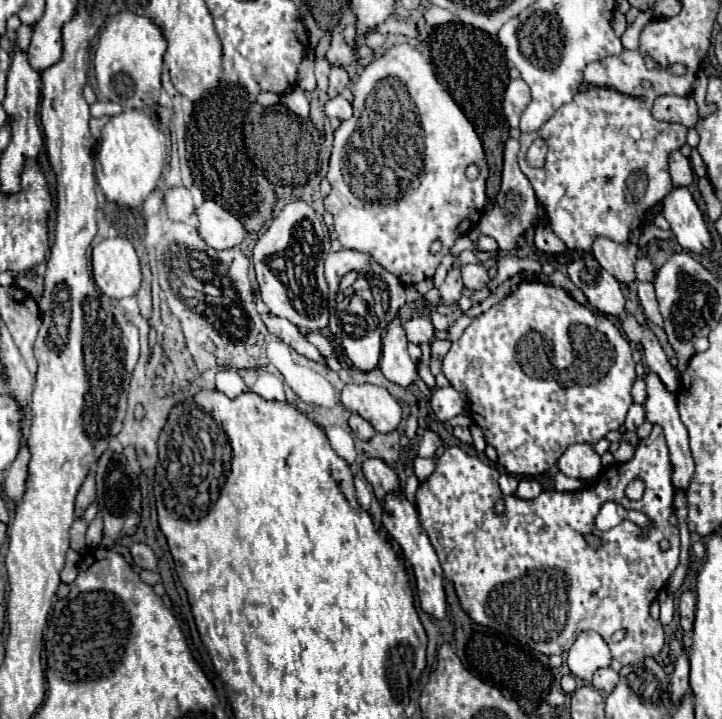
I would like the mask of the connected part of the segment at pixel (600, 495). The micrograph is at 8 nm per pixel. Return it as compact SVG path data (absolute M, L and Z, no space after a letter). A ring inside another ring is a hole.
M654 424L654 430L650 432L650 436L638 442L636 452L634 452L634 458L628 460L628 462L616 462L616 464L612 464L612 466L606 466L590 488L582 488L582 490L576 490L576 492L556 492L556 490L552 490L552 492L542 492L538 498L522 500L522 498L518 498L518 496L514 496L514 494L512 494L512 496L504 496L502 490L498 488L498 476L500 476L500 474L498 474L496 468L484 464L484 462L482 462L480 458L476 458L476 456L466 454L466 452L460 450L458 446L452 446L452 448L446 448L446 450L444 450L444 454L442 454L442 456L438 458L438 462L436 462L436 470L434 470L424 482L420 482L420 486L418 486L418 490L416 490L416 510L418 510L418 518L420 518L422 526L424 526L424 530L428 532L430 542L432 542L434 550L436 550L436 554L438 554L438 558L440 558L440 564L442 564L442 568L444 568L446 580L450 580L450 582L454 584L454 588L456 588L456 594L458 594L458 598L460 598L460 604L462 604L464 612L466 612L476 624L494 628L494 630L498 630L498 632L502 632L502 634L510 634L510 636L516 638L518 642L530 646L532 650L542 652L542 654L546 654L546 656L568 652L570 646L574 644L574 638L576 638L580 632L586 632L586 630L598 632L598 634L604 638L604 642L610 646L612 656L614 656L622 666L640 662L642 658L648 658L648 656L656 656L656 654L662 650L662 646L664 646L664 632L662 632L660 620L654 620L654 618L650 616L648 608L650 608L652 600L658 596L658 592L666 586L670 574L676 570L676 566L678 566L678 556L680 556L680 534L678 534L678 528L668 522L670 514L674 512L674 486L672 486L672 464L670 464L668 446L666 446L666 440L664 440L664 434L662 434L662 426ZM636 478L640 478L640 480L644 482L644 496L642 496L640 500L632 500L632 502L630 502L630 500L626 498L624 490L626 490L628 482L632 482L632 480L636 480ZM498 500L504 500L504 512L502 512L502 514L496 514L496 512L494 512L494 504L496 504ZM610 500L616 502L616 504L620 504L624 510L642 510L644 514L648 514L648 516L656 522L656 526L654 526L654 528L642 528L642 530L640 530L634 522L622 520L616 528L610 528L610 530L606 530L606 532L600 532L600 530L594 526L594 518L596 518L600 506L602 506L604 502L610 502ZM664 538L668 538L670 544L672 544L672 548L670 548L668 552L662 552L660 546L658 546L660 540L664 540ZM616 630L626 630L624 640L620 640L620 642L612 642L612 640L610 640L610 636L612 636Z

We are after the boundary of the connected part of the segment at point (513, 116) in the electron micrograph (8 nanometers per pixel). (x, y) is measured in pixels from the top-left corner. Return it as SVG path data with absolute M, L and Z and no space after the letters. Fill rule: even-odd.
M522 78L510 80L506 94L504 94L504 114L506 120L512 128L518 128L518 120L520 114L524 112L524 108L530 104L530 88Z

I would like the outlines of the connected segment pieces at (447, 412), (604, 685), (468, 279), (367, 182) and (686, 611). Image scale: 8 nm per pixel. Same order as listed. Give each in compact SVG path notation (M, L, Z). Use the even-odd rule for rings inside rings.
M418 378L415 383L419 390L430 398L430 406L432 406L432 412L434 412L436 420L448 422L450 418L464 412L464 400L460 398L460 394L452 386L438 388L434 392L430 392L421 378Z
M600 668L594 672L594 678L592 678L592 686L596 690L602 690L602 692L610 692L614 690L614 686L618 684L618 674L612 670L612 668Z
M466 264L466 266L460 268L460 272L462 272L464 286L466 286L468 290L480 290L480 288L484 288L484 286L490 282L488 272L486 272L486 268L484 268L482 264L478 264L478 266Z
M410 44L392 46L370 62L358 76L352 94L354 112L348 120L342 120L334 132L326 174L332 190L324 198L324 206L334 216L334 228L344 248L374 256L374 260L390 270L404 286L418 284L434 276L454 240L468 234L480 220L486 204L484 184L488 178L482 142L464 112L436 80L430 60ZM468 164L478 164L480 176L476 180L466 178L464 170ZM434 240L440 240L444 246L438 254L430 254Z
M684 590L680 594L680 626L688 634L692 632L692 624L694 624L694 602L696 602L696 594L692 590Z

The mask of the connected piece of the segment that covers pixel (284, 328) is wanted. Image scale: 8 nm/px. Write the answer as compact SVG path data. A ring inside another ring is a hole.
M260 312L260 318L262 318L262 322L266 324L266 328L268 328L270 334L278 336L280 340L284 340L284 342L286 342L290 348L294 348L298 354L302 354L302 356L306 356L306 358L310 358L310 360L314 360L314 362L322 362L322 364L324 364L324 356L320 354L320 350L318 350L316 346L312 346L310 342L306 342L304 334L300 334L300 330L298 330L294 324L290 324L290 322L284 320L284 318L272 316L270 312Z

